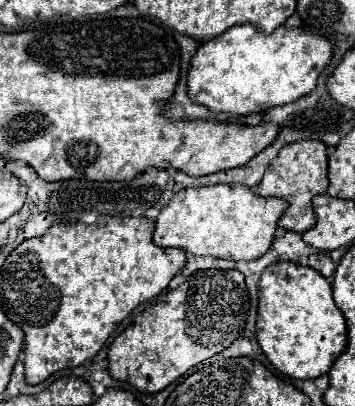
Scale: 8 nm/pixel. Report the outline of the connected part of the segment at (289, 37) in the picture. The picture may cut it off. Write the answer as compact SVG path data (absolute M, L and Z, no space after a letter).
M236 25L224 31L222 35L204 41L198 51L194 53L188 69L188 97L198 103L206 105L208 109L220 113L234 113L234 115L250 115L250 113L262 113L276 105L286 105L290 101L300 99L302 95L308 95L318 81L320 71L332 57L334 45L322 37L316 37L312 33L306 33L302 29L286 29L278 27L272 35L264 35L256 25Z

